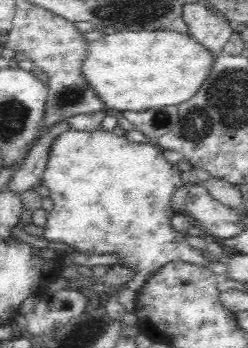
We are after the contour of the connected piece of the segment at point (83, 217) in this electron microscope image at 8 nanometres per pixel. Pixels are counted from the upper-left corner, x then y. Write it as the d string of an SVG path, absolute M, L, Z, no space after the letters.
M72 129L67 131L63 135L60 135L51 146L50 156L48 157L48 162L46 165L46 170L43 174L42 183L49 190L49 197L53 203L52 210L48 213L47 223L44 225L44 235L45 240L58 241L59 243L64 243L70 247L73 247L75 251L80 251L85 254L117 254L117 258L120 263L115 263L123 265L126 268L131 268L133 270L133 279L127 284L129 289L139 293L145 286L146 283L153 277L164 265L171 262L187 262L194 263L203 266L207 266L207 260L202 253L202 250L196 250L189 245L186 241L186 233L182 231L175 230L174 226L171 224L172 218L182 211L176 210L171 205L171 198L176 192L176 189L183 186L184 183L180 178L181 170L177 164L169 163L163 154L159 152L159 148L151 145L151 143L139 143L126 138L126 136L119 136L113 131L108 130L93 130L93 131L81 131Z

